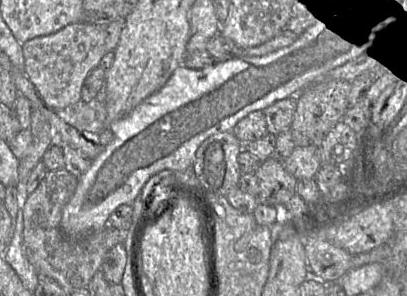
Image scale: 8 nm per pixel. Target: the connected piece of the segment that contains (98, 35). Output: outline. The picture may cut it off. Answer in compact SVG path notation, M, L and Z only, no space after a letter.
M72 23L56 33L39 36L22 44L25 73L43 102L52 109L64 109L81 101L81 89L87 75L99 66L107 53L106 26Z

